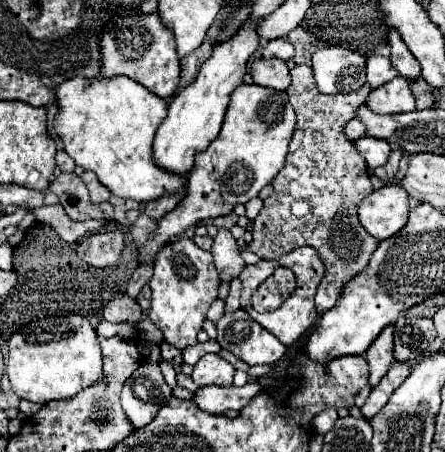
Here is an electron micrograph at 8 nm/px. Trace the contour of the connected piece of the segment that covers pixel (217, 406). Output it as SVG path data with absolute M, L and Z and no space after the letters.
M249 381L243 387L235 387L235 385L215 387L215 385L211 385L211 387L199 387L193 393L191 401L207 413L225 413L227 409L241 411L251 401L251 397L257 395L259 391L261 391L261 385L253 383L253 381Z

